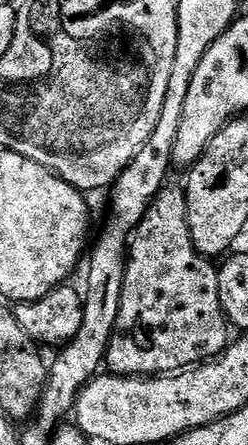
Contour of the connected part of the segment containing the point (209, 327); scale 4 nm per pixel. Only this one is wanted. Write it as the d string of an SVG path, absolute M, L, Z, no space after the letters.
M165 186L156 193L146 208L140 225L130 239L128 267L122 288L122 304L118 320L108 345L106 366L111 373L121 376L163 376L195 368L213 358L220 357L230 345L230 323L224 315L218 292L219 269L213 259L198 253L190 236L186 212L184 186Z

